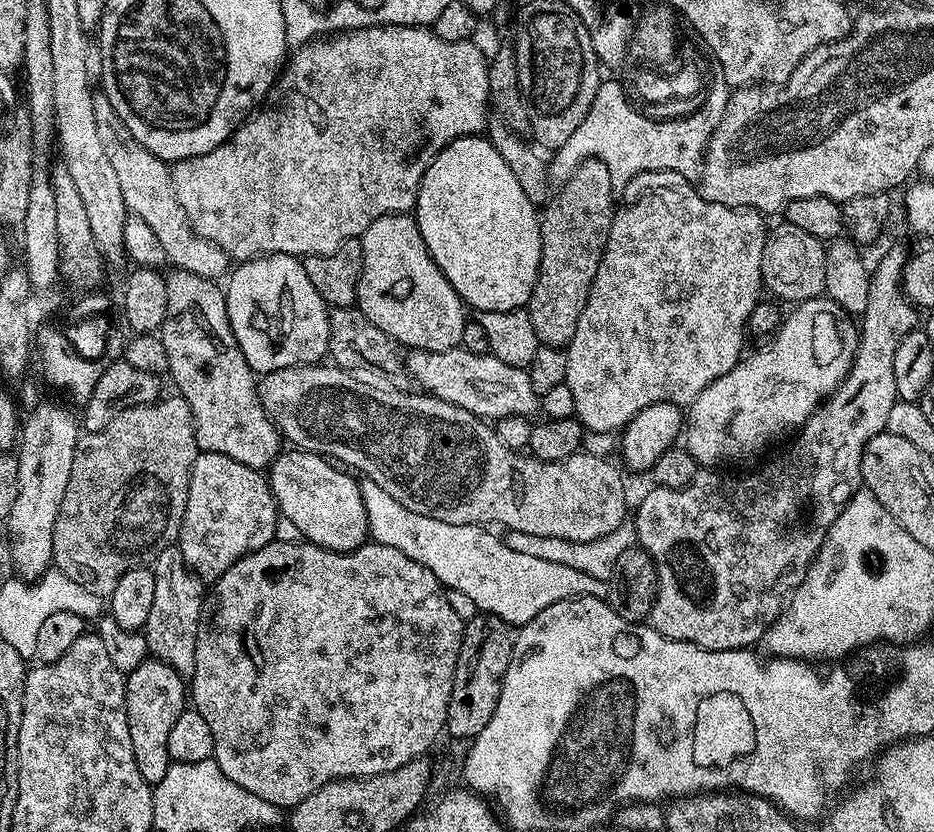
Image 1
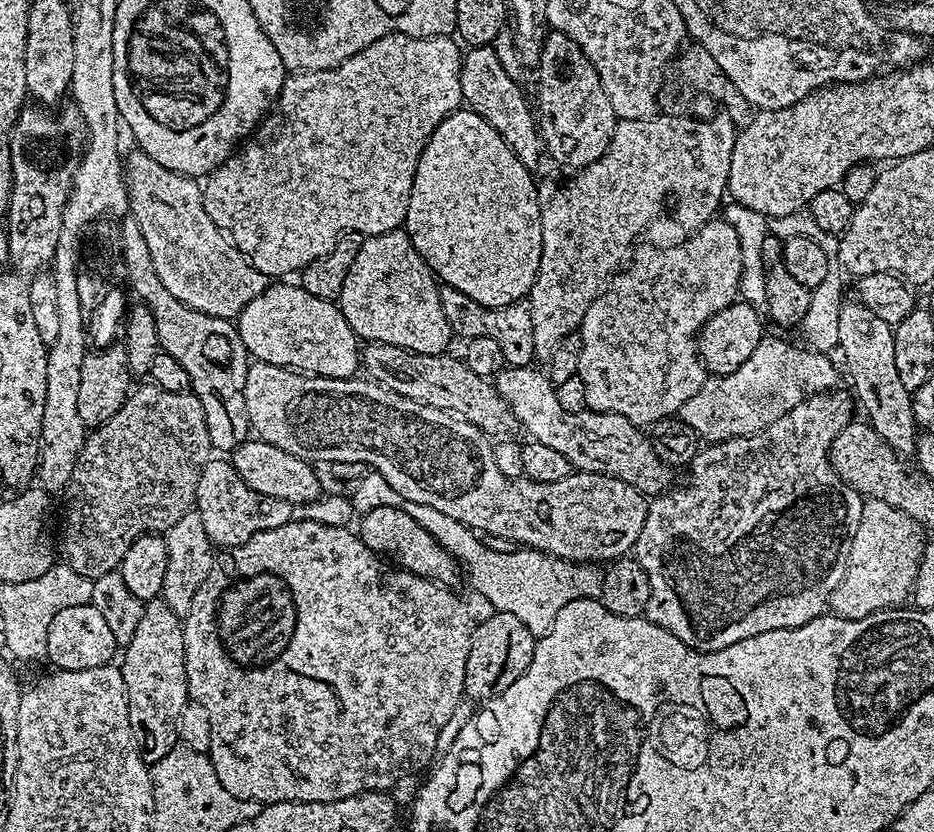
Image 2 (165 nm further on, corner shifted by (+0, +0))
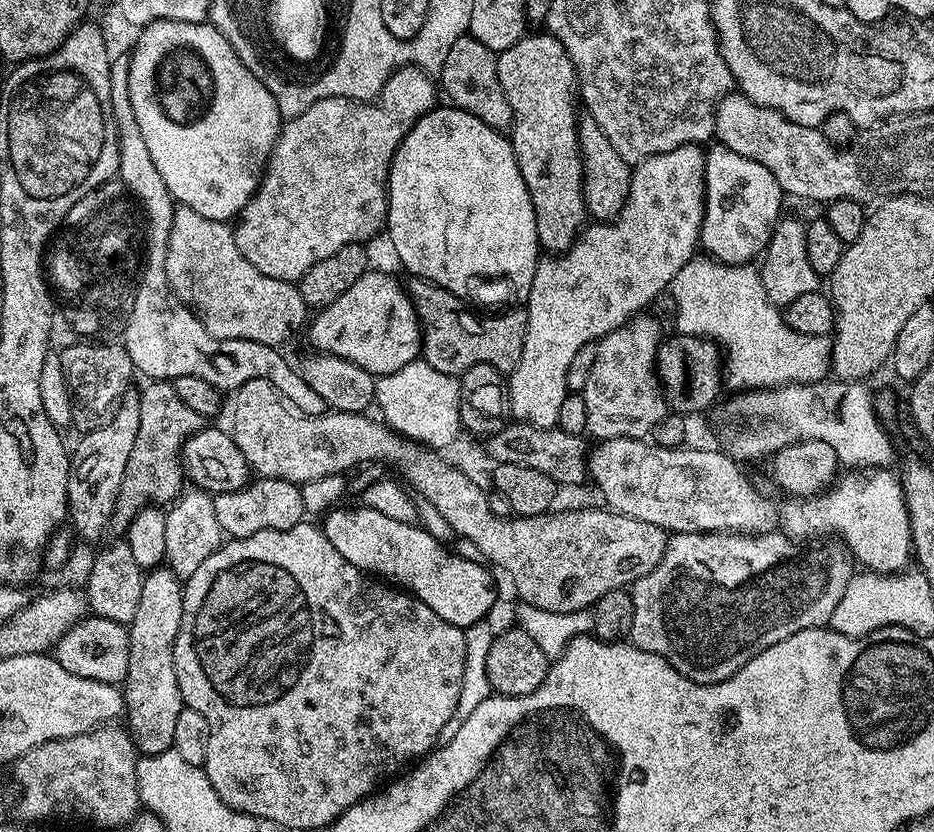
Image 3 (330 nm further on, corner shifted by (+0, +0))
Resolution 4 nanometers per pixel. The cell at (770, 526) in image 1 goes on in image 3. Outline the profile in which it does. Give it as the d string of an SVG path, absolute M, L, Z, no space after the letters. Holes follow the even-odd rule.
M773 530L770 532L761 532L759 534L725 534L723 532L677 532L669 535L668 545L662 554L662 558L658 562L658 566L654 570L650 570L650 574L646 574L642 578L638 578L630 586L632 593L632 601L634 602L634 626L632 627L631 643L636 644L642 650L650 650L654 654L658 654L662 658L666 658L666 662L670 662L670 666L674 666L674 670L678 670L686 678L690 678L699 684L717 684L726 678L730 678L742 666L746 666L746 662L750 662L752 656L758 655L762 650L766 650L770 646L774 646L778 642L782 642L782 638L790 638L790 634L798 634L798 630L806 630L807 628L822 628L829 623L831 615L834 614L834 608L838 605L838 600L842 598L842 594L846 591L847 583L850 582L854 573L854 561L847 548L839 539L832 538L827 542L816 542L811 545L812 548L805 556L796 556L797 545L783 531Z

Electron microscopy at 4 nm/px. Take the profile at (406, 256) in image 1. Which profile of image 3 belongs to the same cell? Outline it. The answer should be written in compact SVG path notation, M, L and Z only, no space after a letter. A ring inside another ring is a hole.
M375 270L364 272L362 278L358 278L358 282L354 282L354 286L346 290L346 294L342 294L342 298L334 298L330 306L319 309L311 317L307 332L317 353L346 358L354 362L354 366L369 372L374 378L394 374L394 370L402 370L402 366L417 359L422 352L420 320L416 317L408 289L403 283L399 284L388 272L375 272Z

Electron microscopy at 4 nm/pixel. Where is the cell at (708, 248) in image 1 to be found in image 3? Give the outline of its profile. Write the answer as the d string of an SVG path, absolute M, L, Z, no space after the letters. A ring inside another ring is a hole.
M640 314L623 328L601 336L596 344L594 366L582 393L586 402L586 429L597 441L623 436L644 438L663 416L669 415L660 379L656 376L656 351L660 349L660 324L649 314Z

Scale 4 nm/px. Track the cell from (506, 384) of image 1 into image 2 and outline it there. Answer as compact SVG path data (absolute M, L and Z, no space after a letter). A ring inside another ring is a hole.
M505 366L496 373L494 387L496 393L504 399L505 406L512 411L512 417L517 425L529 432L532 440L542 442L542 446L551 446L558 450L558 454L566 454L566 458L572 463L573 469L581 472L603 472L606 476L613 476L619 480L625 480L628 484L634 484L636 489L649 497L659 496L669 491L668 472L669 465L661 462L656 451L652 449L652 441L644 436L639 427L631 424L626 418L609 412L567 412L562 410L562 402L558 402L553 381L547 375L535 372L532 366Z

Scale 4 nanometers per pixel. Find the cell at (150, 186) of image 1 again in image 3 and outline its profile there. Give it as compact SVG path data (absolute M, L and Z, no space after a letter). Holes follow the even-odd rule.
M183 206L175 210L177 212L171 213L170 216L172 225L168 231L167 245L162 252L164 276L176 297L187 308L192 309L193 314L202 322L202 326L206 326L206 330L214 334L214 338L249 340L280 346L283 345L283 340L290 339L300 327L305 327L310 309L293 281L275 280L262 274L262 270L250 266L242 250L238 250L235 231L225 221L204 218L202 214L198 214L198 210Z

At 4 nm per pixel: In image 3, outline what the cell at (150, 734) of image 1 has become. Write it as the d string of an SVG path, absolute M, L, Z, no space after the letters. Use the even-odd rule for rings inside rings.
M161 566L145 575L142 599L128 628L130 666L122 685L126 727L140 756L157 756L172 748L178 714L186 706L174 670L174 646L182 626L183 605L184 589L171 568Z

